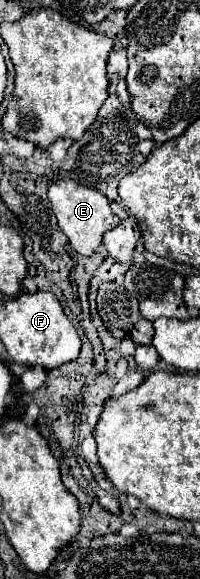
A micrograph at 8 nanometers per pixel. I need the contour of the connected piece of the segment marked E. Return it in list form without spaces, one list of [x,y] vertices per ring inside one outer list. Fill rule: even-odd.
[[[61,179],[49,187],[47,195],[51,201],[53,213],[57,217],[57,225],[69,237],[69,241],[73,241],[73,249],[81,255],[93,255],[97,245],[103,241],[105,229],[111,229],[113,225],[119,223],[119,217],[113,215],[109,207],[109,199],[99,189],[81,185],[73,179]]]

